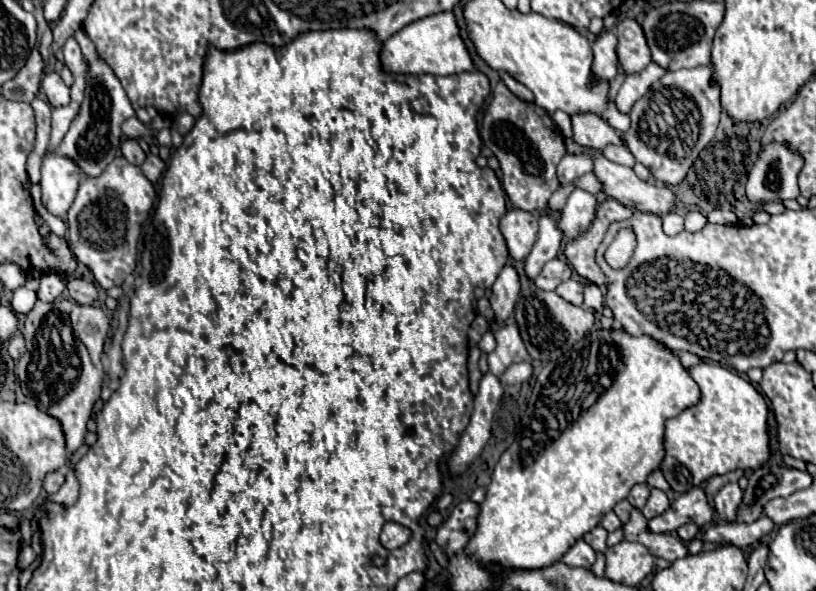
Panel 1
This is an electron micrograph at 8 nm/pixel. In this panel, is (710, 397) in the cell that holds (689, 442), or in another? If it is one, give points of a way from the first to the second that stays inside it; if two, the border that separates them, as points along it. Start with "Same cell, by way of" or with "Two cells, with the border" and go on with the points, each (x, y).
Same cell, by way of (698, 429)

